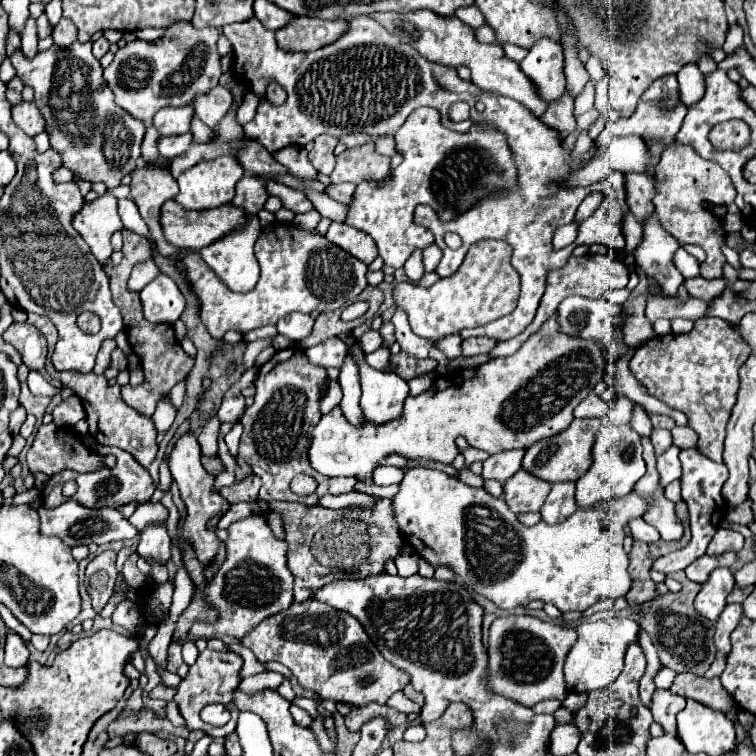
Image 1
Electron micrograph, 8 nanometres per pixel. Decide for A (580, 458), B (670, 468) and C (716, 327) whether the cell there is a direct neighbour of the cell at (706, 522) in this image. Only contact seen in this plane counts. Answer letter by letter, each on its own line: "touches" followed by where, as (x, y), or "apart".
A: apart
B: touches (680, 464)
C: touches (707, 457)

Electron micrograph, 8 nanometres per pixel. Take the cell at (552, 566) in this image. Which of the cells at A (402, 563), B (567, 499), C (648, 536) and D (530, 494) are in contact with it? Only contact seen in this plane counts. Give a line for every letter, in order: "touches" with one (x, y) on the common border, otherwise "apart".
A: touches (413, 549)
B: touches (561, 521)
C: touches (634, 519)
D: touches (508, 506)

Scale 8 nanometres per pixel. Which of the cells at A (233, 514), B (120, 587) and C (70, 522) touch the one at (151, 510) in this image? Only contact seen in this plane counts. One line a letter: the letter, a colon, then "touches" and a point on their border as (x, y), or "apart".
A: apart
B: apart
C: touches (132, 525)

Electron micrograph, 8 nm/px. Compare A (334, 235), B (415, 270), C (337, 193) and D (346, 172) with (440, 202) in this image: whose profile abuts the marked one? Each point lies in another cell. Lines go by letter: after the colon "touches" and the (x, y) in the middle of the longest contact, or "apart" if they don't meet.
A: touches (367, 234)
B: touches (411, 254)
C: touches (352, 194)
D: touches (366, 180)

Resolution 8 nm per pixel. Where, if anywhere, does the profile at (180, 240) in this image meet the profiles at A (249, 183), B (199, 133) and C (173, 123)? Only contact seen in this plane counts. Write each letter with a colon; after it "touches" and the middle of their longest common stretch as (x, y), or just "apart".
A: touches (240, 208)
B: apart
C: apart

